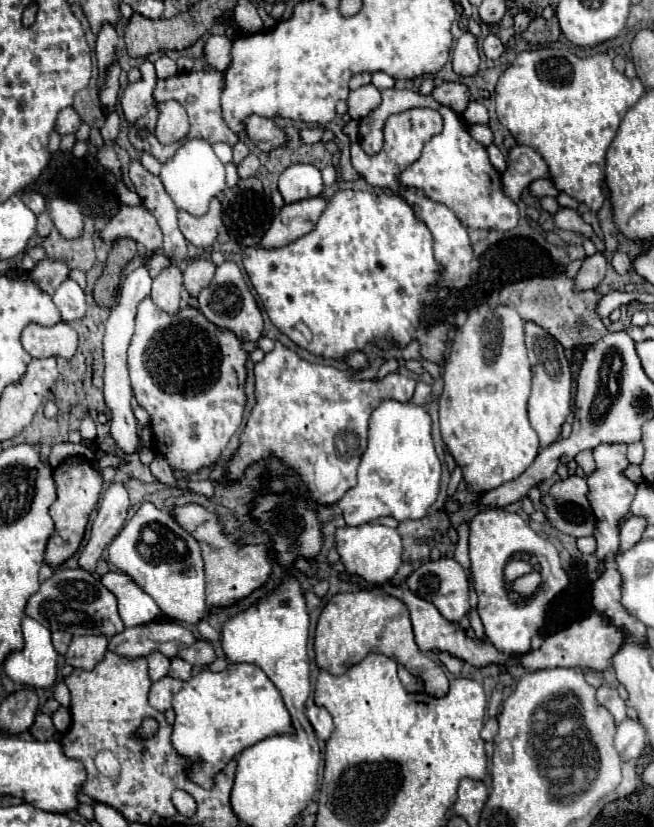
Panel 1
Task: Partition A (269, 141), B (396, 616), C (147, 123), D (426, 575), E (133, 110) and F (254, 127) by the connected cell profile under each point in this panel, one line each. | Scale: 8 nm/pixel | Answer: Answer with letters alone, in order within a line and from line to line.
A F
B
C
D
E

